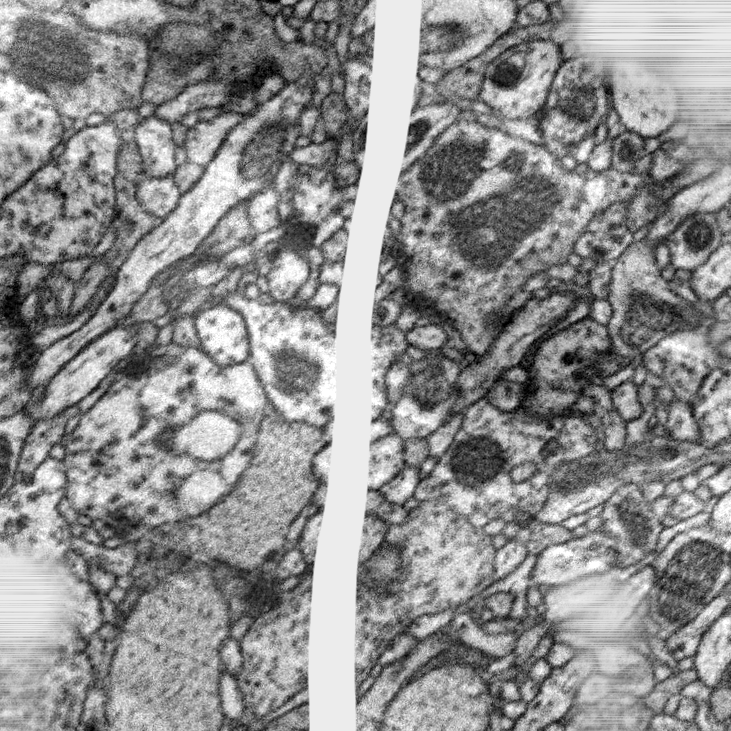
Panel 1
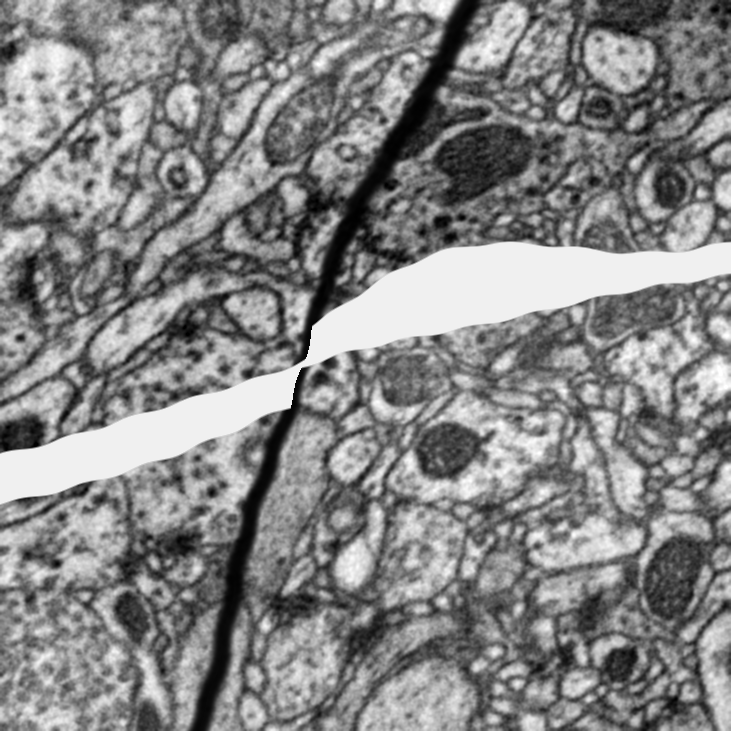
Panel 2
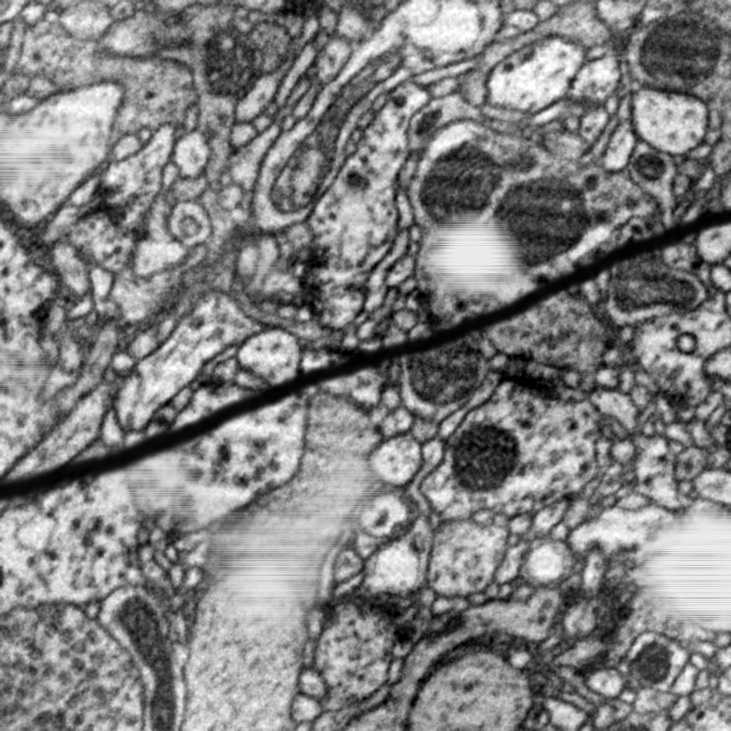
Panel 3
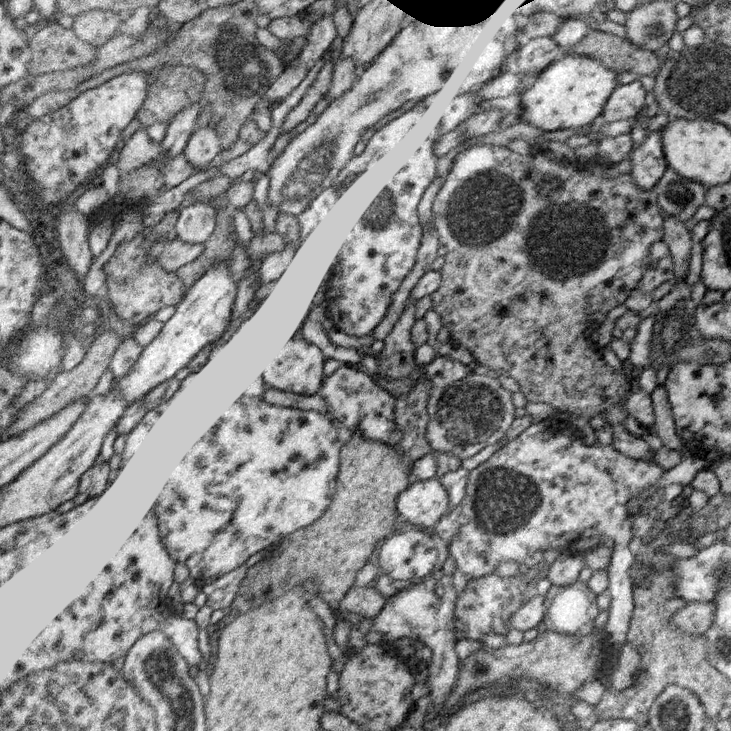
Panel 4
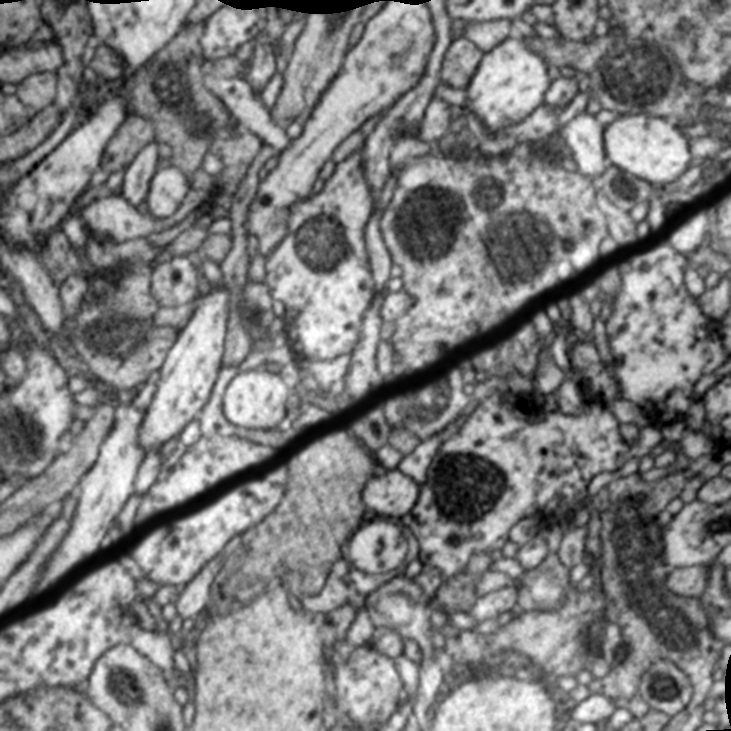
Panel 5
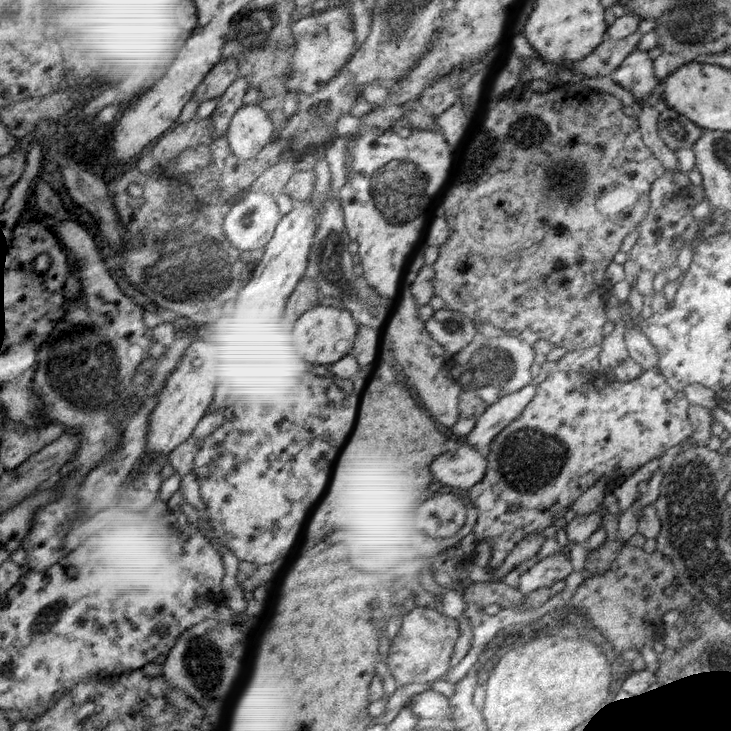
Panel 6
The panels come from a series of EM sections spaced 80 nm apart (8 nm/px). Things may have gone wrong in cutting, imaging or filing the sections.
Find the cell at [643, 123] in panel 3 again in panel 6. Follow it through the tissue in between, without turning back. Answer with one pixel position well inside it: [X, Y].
[710, 96]

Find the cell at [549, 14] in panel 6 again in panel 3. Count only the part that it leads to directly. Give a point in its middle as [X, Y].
[535, 77]

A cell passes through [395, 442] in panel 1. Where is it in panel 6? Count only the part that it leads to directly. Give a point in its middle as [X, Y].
[462, 469]

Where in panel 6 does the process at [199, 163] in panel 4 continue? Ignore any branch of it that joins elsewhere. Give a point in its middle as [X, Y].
[252, 127]

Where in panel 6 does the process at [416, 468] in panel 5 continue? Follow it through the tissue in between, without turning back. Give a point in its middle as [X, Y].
[499, 417]

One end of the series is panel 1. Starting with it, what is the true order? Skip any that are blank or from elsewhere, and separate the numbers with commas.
1, 2, 3, 4, 5, 6

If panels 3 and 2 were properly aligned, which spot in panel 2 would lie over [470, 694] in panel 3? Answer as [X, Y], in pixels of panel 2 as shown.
[424, 697]

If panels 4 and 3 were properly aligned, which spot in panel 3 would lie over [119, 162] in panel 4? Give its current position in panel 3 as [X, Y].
[111, 159]

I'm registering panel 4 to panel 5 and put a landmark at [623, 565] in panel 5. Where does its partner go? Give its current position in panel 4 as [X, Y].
[650, 595]

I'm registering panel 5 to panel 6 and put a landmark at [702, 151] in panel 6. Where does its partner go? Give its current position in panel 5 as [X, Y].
[651, 209]

